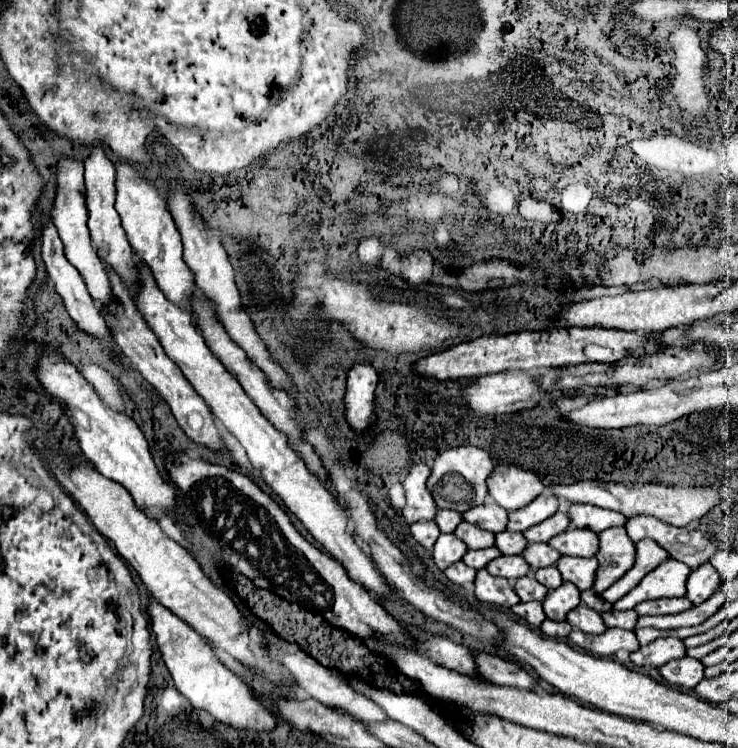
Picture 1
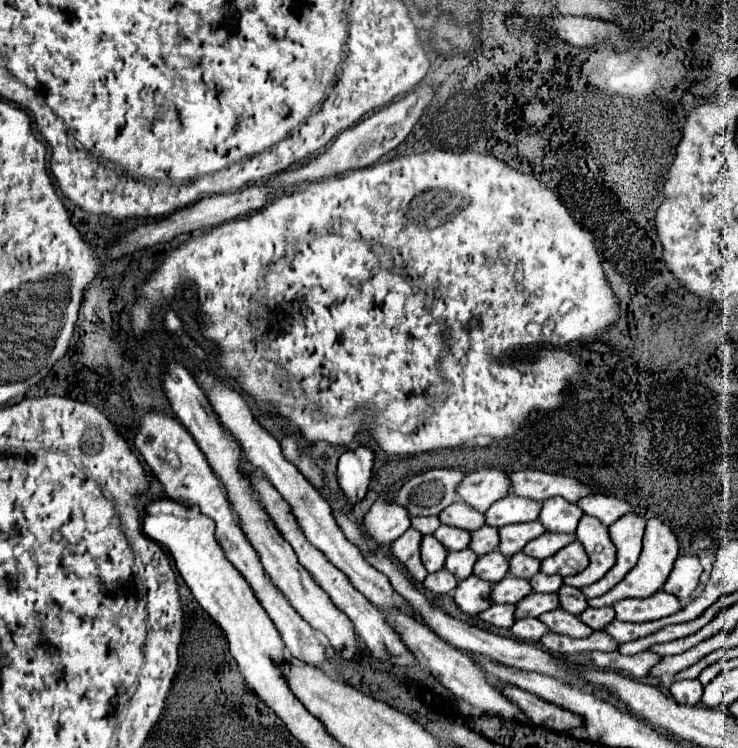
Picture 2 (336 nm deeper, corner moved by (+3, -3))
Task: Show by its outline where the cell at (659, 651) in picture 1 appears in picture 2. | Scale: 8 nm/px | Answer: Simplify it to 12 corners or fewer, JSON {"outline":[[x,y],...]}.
{"outline":[[652,651],[636,655],[592,653],[598,669],[634,679],[650,675],[662,657]]}

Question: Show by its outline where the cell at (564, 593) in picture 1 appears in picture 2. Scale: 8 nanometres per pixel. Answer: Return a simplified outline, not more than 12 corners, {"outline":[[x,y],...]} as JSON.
{"outline":[[530,593],[516,605],[516,619],[540,617],[560,607],[558,595]]}

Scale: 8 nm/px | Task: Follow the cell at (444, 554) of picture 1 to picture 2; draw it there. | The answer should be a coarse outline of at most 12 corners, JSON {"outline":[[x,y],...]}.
{"outline":[[434,535],[422,539],[422,563],[428,573],[444,567],[448,551]]}

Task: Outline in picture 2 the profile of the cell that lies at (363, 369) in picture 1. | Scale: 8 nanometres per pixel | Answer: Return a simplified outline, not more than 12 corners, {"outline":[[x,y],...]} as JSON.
{"outline":[[356,447],[338,461],[338,483],[350,503],[368,489],[374,451]]}

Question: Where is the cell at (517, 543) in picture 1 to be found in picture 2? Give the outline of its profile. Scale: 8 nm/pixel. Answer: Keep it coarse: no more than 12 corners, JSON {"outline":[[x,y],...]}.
{"outline":[[498,529],[472,531],[470,549],[482,557],[498,547]]}

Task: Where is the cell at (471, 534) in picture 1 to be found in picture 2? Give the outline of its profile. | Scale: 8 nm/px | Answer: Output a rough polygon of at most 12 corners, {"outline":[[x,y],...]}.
{"outline":[[440,525],[434,531],[448,551],[470,545],[470,533],[458,527]]}

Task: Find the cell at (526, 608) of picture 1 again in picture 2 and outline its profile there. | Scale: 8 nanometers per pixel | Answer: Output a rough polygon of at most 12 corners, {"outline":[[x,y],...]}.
{"outline":[[490,605],[478,617],[484,623],[510,629],[516,605]]}

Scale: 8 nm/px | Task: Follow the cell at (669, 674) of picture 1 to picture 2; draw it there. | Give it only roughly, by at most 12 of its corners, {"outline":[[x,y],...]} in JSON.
{"outline":[[698,679],[674,681],[670,693],[680,705],[696,705],[702,697]]}

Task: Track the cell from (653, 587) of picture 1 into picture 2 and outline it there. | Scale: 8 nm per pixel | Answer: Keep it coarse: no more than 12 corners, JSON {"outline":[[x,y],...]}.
{"outline":[[648,519],[636,567],[590,607],[654,595],[678,557],[678,539]]}

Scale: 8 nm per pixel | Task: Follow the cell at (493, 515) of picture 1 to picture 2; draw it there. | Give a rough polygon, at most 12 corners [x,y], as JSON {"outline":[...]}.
{"outline":[[464,501],[452,503],[438,517],[464,531],[480,529],[484,513]]}

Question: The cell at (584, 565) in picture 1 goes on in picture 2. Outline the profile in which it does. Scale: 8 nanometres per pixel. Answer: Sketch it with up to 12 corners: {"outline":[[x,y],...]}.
{"outline":[[580,541],[542,561],[546,575],[578,575],[588,565]]}

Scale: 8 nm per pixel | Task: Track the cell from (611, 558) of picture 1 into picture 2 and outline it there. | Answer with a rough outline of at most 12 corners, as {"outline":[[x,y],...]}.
{"outline":[[590,515],[580,519],[576,537],[590,563],[566,577],[570,587],[600,581],[616,563],[608,529]]}

